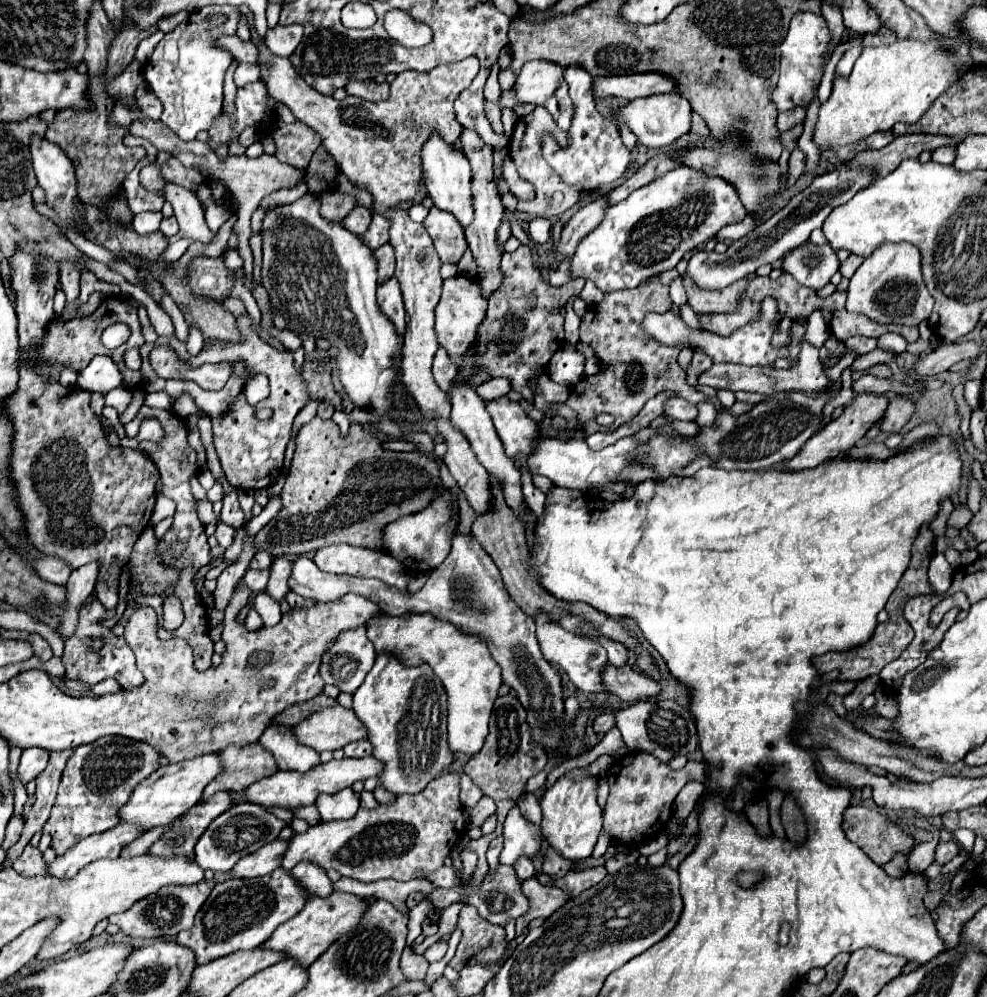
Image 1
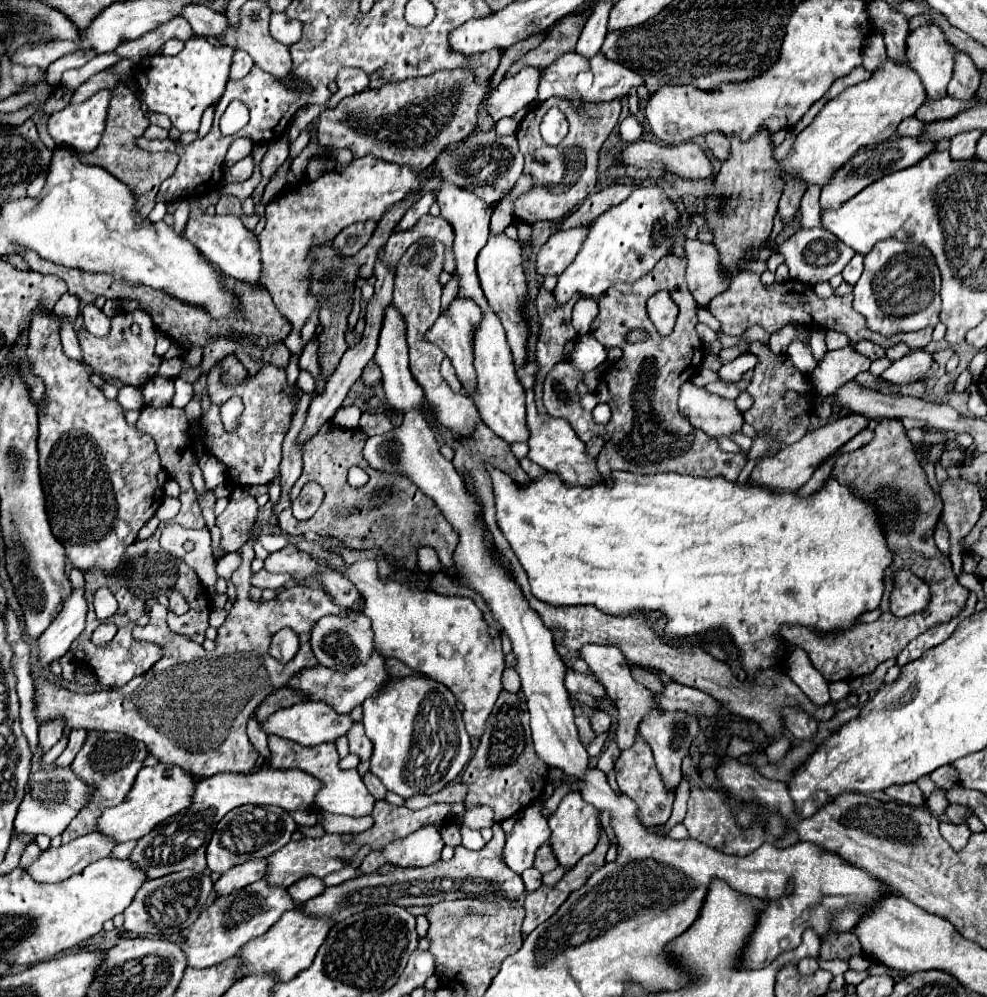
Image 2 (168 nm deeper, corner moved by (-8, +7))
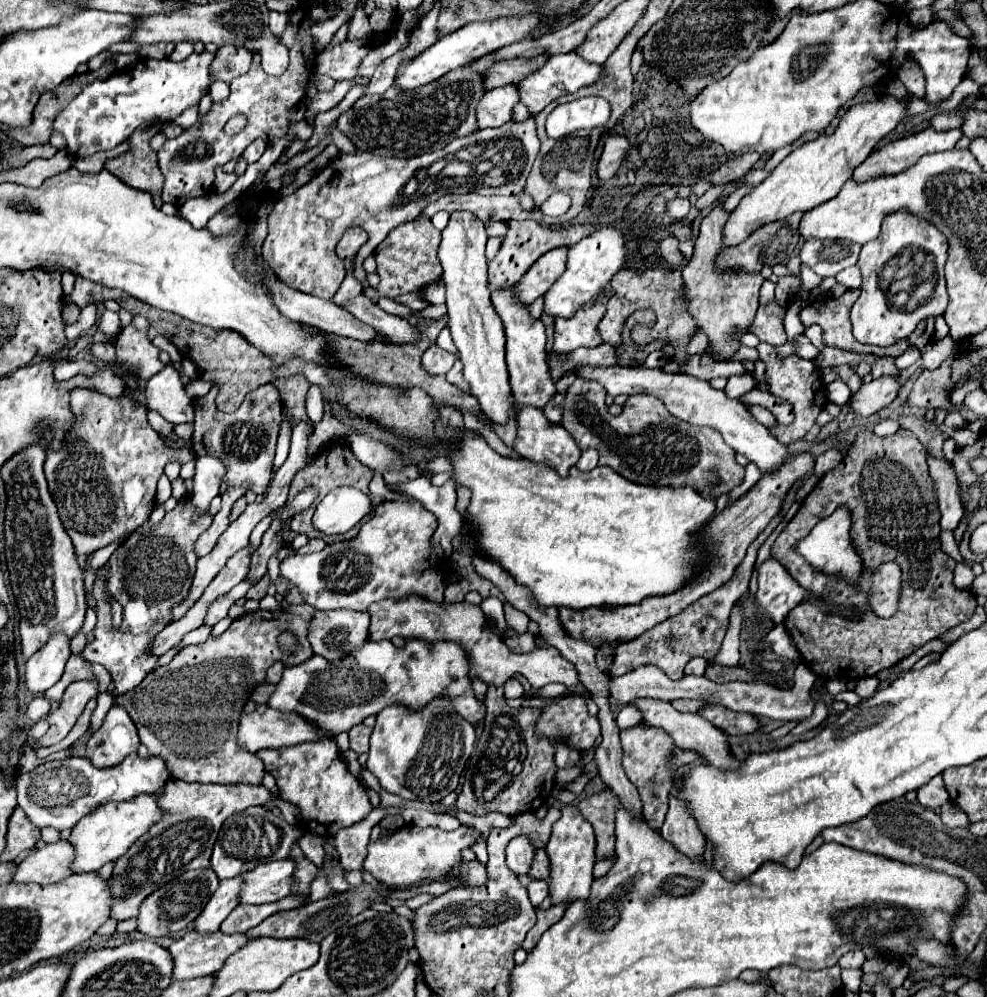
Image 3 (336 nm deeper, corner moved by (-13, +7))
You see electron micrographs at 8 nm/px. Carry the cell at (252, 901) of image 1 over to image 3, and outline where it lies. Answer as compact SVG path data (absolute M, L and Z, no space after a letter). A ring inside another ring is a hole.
M189 929L179 941L173 941L169 953L173 957L173 979L187 981L213 975L223 967L225 959L247 943L245 933L225 935L221 931L199 935Z

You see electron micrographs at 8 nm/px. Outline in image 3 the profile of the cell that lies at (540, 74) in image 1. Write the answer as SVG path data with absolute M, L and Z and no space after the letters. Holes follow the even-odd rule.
M515 85L487 91L477 105L477 129L499 127L507 123L515 103L519 103L519 91L515 91Z

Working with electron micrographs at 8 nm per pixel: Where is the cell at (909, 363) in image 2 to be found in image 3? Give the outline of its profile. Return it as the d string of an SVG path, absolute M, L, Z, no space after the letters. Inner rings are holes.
M873 379L869 385L861 385L857 393L851 395L849 407L859 417L869 417L883 407L887 407L899 391L899 379Z

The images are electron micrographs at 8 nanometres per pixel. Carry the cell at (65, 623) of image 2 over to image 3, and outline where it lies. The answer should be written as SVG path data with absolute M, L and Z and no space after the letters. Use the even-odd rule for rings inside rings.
M51 635L47 647L37 651L25 667L25 689L29 695L41 695L53 687L65 669L67 659L71 657L71 643L61 635Z

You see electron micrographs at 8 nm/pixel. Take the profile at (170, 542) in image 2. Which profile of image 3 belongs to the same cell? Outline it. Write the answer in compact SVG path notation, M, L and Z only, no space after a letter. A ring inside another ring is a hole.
M263 385L251 393L247 393L245 401L241 407L233 413L221 413L215 407L215 395L217 389L211 387L211 391L205 397L199 397L193 401L195 407L195 423L193 423L193 451L195 455L215 455L219 457L227 473L221 479L221 511L213 517L211 527L199 537L195 543L195 553L199 557L207 555L221 533L229 527L229 513L233 509L233 503L243 497L249 489L255 493L265 493L271 481L271 471L273 471L273 457L275 457L275 445L277 445L277 435L279 435L279 425L281 425L281 403L279 403L279 391L273 385Z

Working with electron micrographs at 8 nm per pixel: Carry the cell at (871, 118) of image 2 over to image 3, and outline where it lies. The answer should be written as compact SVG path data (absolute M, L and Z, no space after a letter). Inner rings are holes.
M891 95L881 97L873 103L855 105L843 115L839 127L831 137L819 135L815 141L809 141L791 151L761 185L757 185L749 195L741 199L741 203L729 215L723 229L723 245L735 247L767 223L787 219L797 211L811 211L813 207L833 199L841 191L843 183L851 179L853 169L867 159L867 155L889 131L897 127L897 123L905 115L905 109L907 103L897 101Z

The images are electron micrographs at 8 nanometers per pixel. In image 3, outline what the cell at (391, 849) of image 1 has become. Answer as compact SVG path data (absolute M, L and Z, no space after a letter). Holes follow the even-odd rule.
M283 859L275 863L263 863L263 867L243 873L239 903L261 905L287 897L291 893L293 867L295 863L291 859Z

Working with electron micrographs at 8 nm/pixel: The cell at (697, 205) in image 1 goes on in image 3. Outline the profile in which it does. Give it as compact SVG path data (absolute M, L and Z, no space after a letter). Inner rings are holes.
M603 227L601 231L583 237L575 247L569 249L567 269L553 283L553 287L543 297L543 315L549 317L573 317L585 303L597 297L611 277L621 271L625 263L625 241L617 229Z

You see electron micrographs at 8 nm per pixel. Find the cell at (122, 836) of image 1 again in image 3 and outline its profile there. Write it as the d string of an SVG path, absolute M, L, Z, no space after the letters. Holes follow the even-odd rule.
M67 841L49 843L43 849L33 851L27 859L23 859L13 875L13 883L39 883L49 885L63 881L71 875L71 855L73 847Z

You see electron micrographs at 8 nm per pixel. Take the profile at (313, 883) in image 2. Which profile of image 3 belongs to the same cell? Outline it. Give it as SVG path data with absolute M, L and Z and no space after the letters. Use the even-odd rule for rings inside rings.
M289 895L285 899L279 899L275 903L267 903L267 905L239 905L235 907L227 919L221 923L221 931L227 933L227 935L235 935L235 933L245 933L247 929L259 925L263 919L267 919L269 915L273 913L279 913L279 911L285 911L285 909L295 909L303 903L305 899L303 897L295 897L295 895Z

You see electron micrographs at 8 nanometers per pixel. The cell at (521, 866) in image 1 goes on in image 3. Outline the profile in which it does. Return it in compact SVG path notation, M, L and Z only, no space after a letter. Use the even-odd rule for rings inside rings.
M531 881L527 885L527 891L529 891L529 901L533 907L539 907L541 901L547 897L547 889L549 889L549 883L547 881Z

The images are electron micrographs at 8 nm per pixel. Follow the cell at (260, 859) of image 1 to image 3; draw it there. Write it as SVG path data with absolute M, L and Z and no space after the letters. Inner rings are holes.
M241 877L221 881L219 889L211 895L209 903L205 905L201 915L195 919L195 923L193 923L195 931L199 931L199 933L219 931L219 925L223 923L223 919L239 903L239 899L237 899L239 897L239 883L241 883Z

